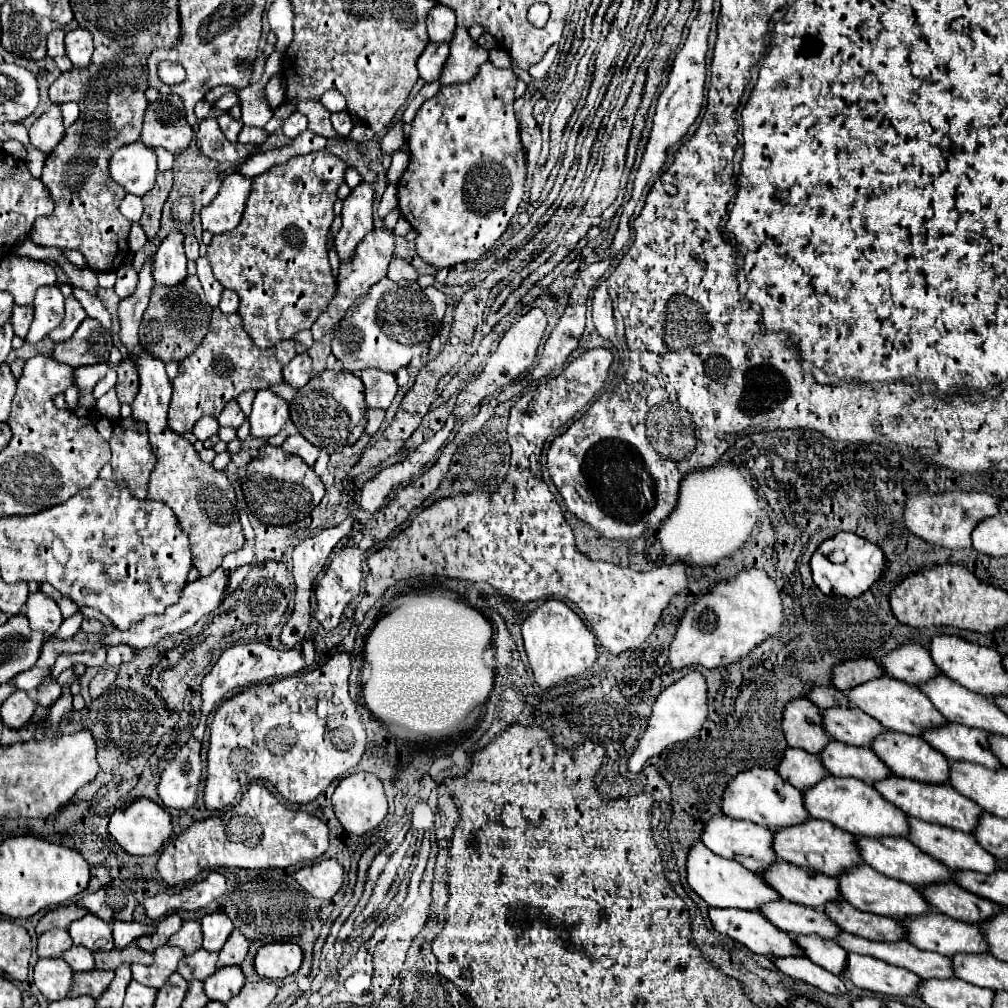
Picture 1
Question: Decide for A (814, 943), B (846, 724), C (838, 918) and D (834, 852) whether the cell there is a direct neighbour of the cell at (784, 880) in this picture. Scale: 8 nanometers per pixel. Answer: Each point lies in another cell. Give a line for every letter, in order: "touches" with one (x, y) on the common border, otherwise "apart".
A: apart
B: apart
C: touches (829, 901)
D: touches (796, 864)

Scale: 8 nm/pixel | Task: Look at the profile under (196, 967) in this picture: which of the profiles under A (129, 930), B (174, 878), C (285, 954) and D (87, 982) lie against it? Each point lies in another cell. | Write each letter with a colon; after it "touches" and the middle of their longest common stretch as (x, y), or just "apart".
A: apart
B: apart
C: apart
D: apart

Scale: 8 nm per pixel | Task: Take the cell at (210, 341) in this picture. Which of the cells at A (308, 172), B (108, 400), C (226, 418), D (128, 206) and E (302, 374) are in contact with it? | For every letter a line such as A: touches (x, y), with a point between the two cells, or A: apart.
A: touches (253, 340)
B: apart
C: touches (224, 406)
D: apart
E: touches (284, 366)

